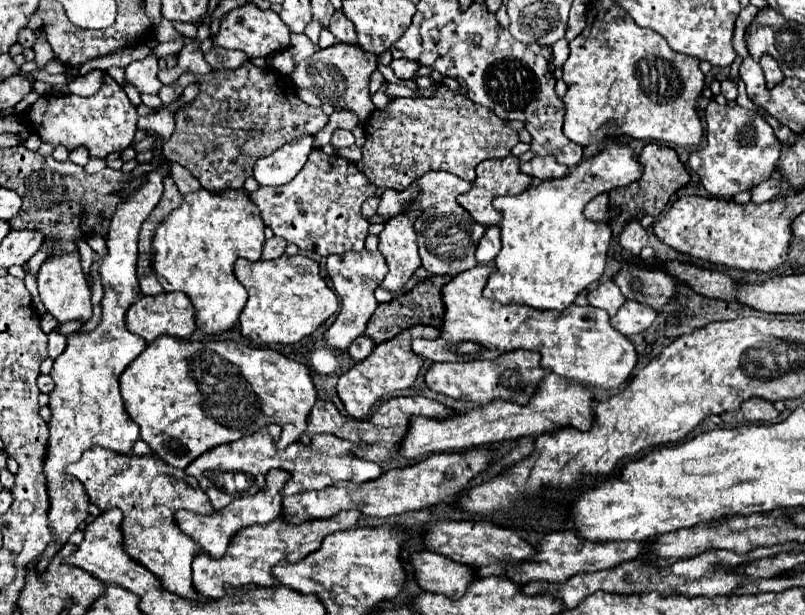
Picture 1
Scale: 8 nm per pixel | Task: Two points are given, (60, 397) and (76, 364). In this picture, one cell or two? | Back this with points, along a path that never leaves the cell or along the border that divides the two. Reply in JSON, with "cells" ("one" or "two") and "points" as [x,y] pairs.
{"cells":"one","points":[[68,380]]}

